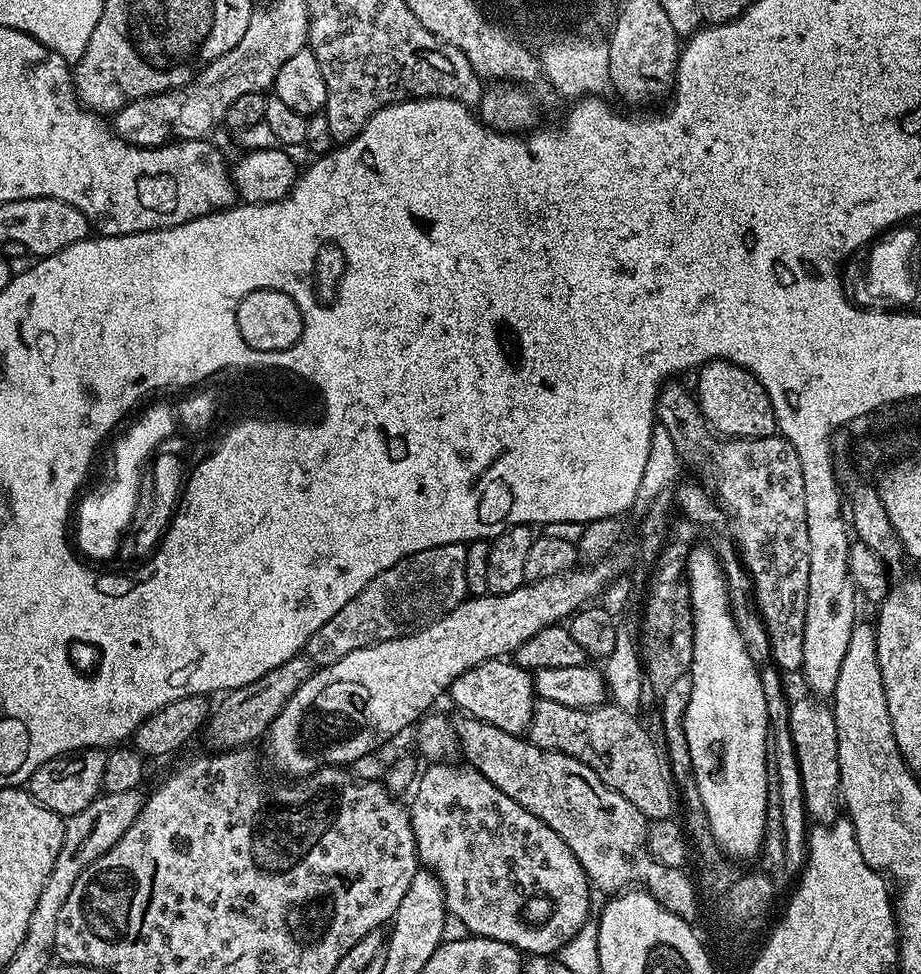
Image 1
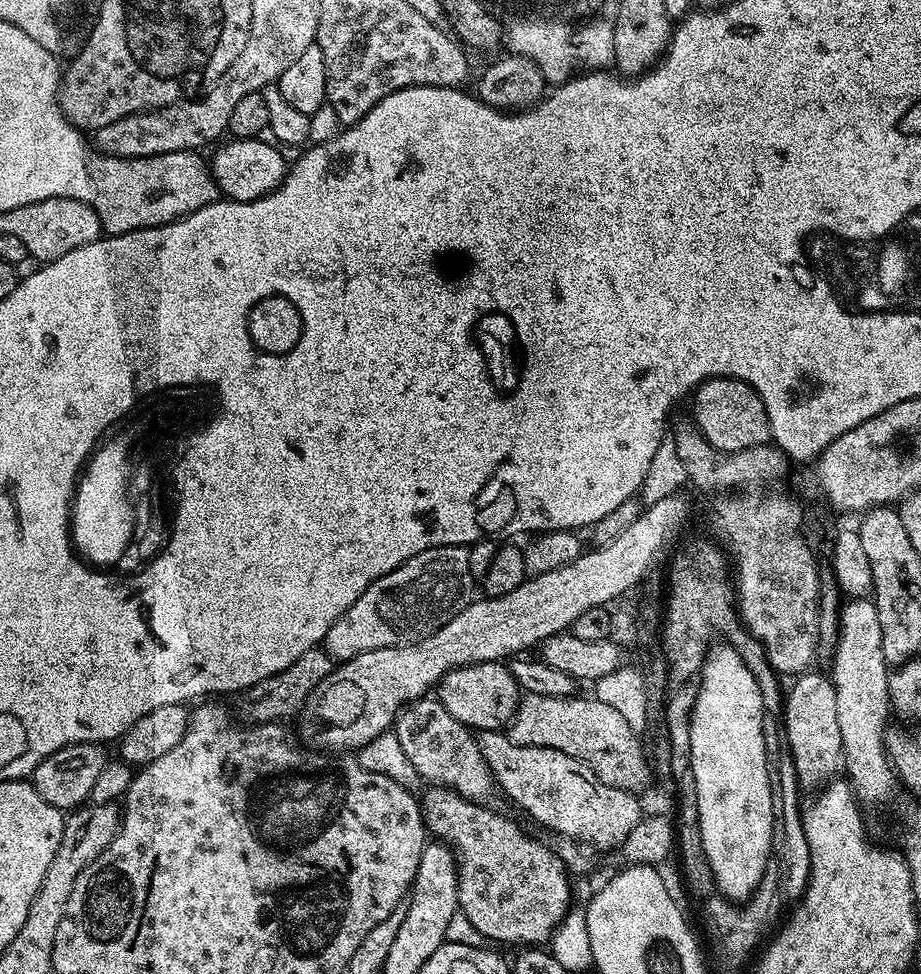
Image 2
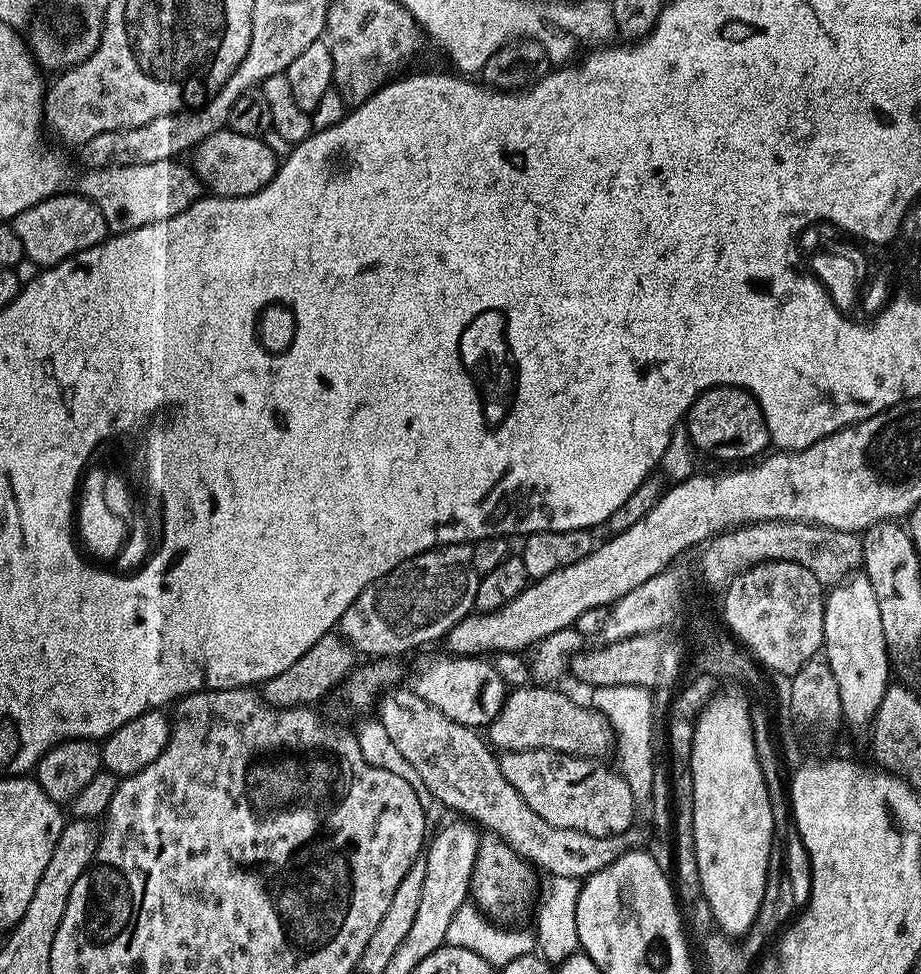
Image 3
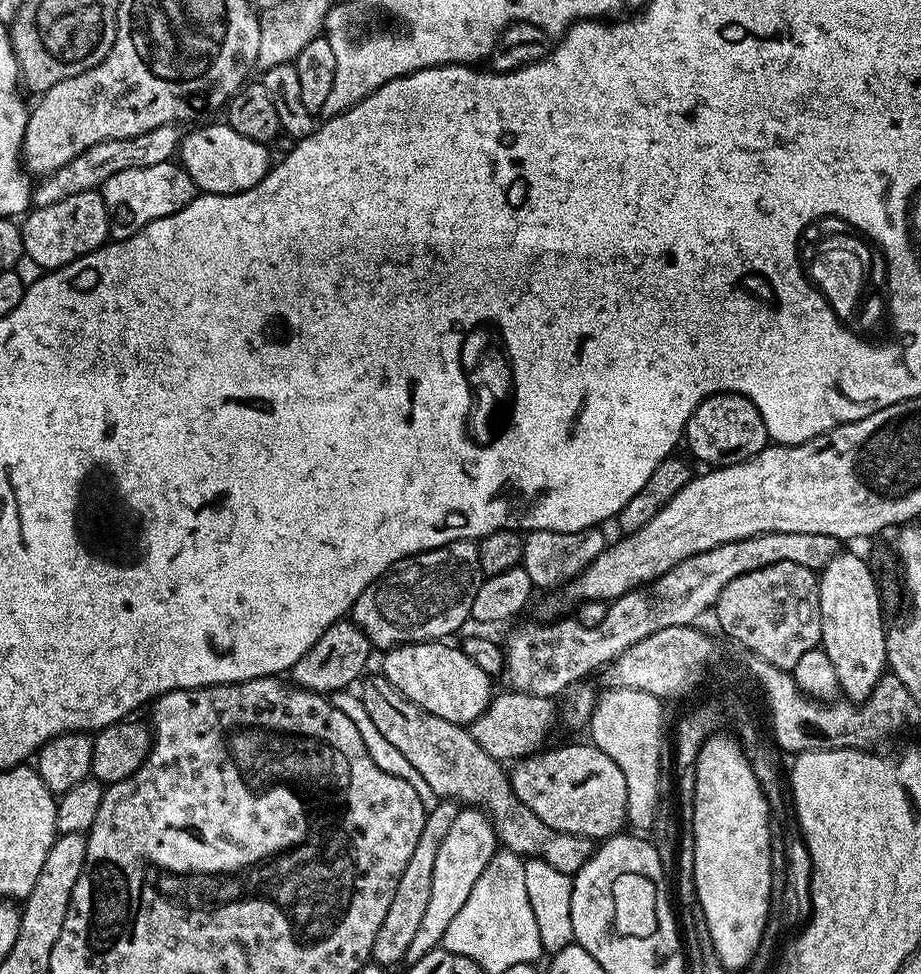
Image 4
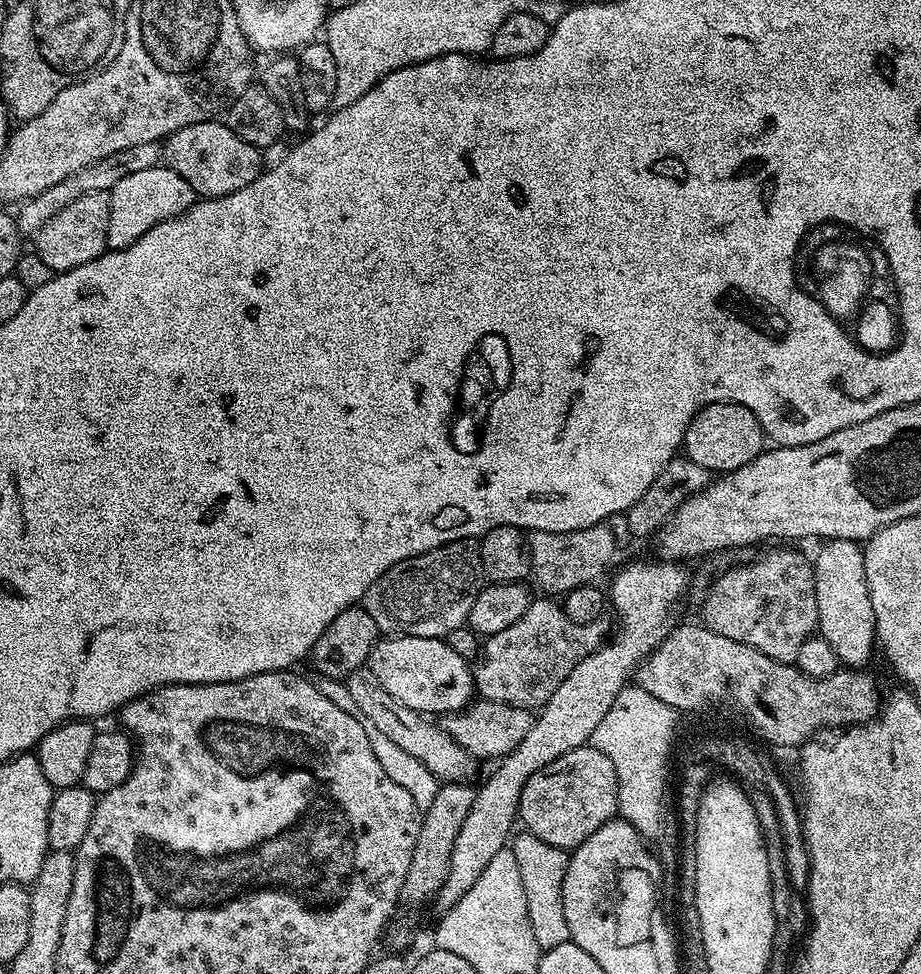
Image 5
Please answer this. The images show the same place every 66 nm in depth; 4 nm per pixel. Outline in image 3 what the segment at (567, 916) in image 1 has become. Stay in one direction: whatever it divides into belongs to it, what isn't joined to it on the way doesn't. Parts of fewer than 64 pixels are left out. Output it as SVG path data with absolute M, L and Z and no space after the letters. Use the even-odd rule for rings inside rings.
M491 834L481 835L472 875L471 903L488 919L505 926L515 925L516 916L522 915L528 907L531 909L537 903L536 876L538 877L537 869L519 856L506 841Z

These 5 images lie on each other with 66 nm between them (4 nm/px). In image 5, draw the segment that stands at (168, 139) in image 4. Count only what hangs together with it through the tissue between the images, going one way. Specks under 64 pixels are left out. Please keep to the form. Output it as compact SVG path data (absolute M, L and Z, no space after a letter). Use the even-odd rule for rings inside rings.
M159 143L132 146L130 150L122 150L110 158L102 158L98 162L78 170L76 174L62 178L62 182L54 182L54 186L50 186L50 190L42 190L42 194L23 201L19 205L20 212L15 213L16 224L25 237L35 237L36 233L42 230L42 226L46 226L46 222L50 218L54 218L54 214L58 214L58 210L70 206L70 202L82 198L82 194L108 192L119 180L126 178L126 174L134 174L134 170L150 170L157 167L161 160L162 148Z

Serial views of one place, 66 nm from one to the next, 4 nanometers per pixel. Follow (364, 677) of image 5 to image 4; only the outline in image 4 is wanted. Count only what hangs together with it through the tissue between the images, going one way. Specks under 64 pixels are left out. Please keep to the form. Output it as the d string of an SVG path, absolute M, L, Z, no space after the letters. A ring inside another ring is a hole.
M369 675L363 681L364 690L359 693L361 701L369 711L371 721L378 726L379 733L422 774L433 797L487 812L496 828L497 841L522 858L545 860L556 870L569 874L575 874L587 862L594 851L593 841L586 836L555 832L546 826L516 796L505 765L490 758L490 754L486 754L486 750L474 742L471 731L465 725L446 722L446 718L438 718L422 710L402 693L396 692L384 675L375 675Z

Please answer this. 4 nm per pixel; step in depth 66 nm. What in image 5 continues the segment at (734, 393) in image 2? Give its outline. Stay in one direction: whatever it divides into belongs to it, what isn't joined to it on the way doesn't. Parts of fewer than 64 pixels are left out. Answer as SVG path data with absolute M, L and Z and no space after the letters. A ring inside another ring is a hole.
M734 402L707 404L690 422L684 435L683 455L698 462L710 474L733 472L758 458L766 450L764 427L746 410L746 406Z

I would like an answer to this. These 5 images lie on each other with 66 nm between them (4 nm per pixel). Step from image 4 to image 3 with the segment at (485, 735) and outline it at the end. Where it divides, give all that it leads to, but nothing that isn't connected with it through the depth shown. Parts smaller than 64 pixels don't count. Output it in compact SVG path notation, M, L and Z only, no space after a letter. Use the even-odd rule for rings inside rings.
M556 686L513 687L504 697L502 710L487 725L486 739L500 752L550 750L571 756L604 758L614 748L610 722L587 703L571 700ZM536 687L536 688L532 688Z

